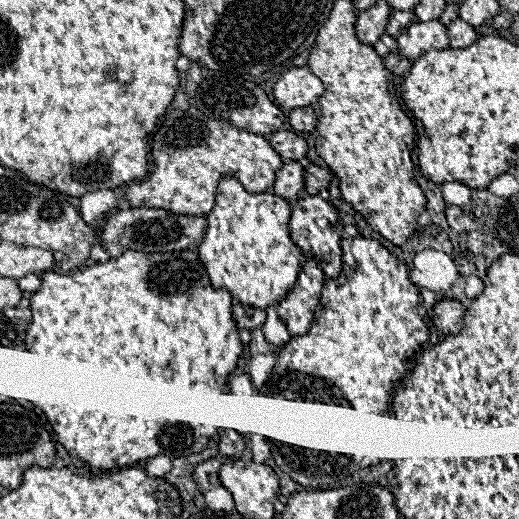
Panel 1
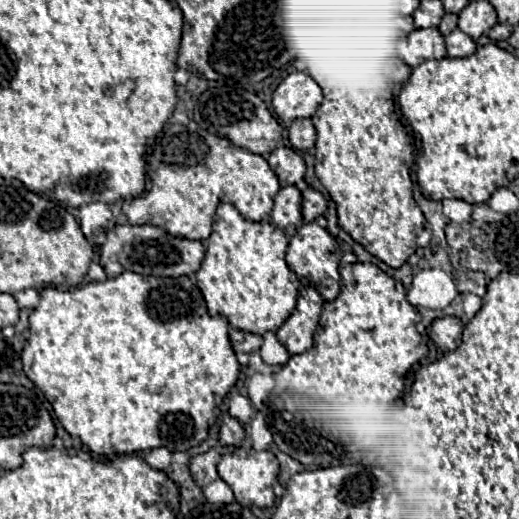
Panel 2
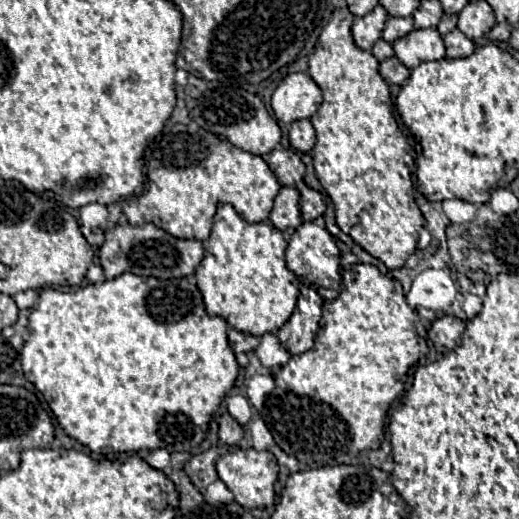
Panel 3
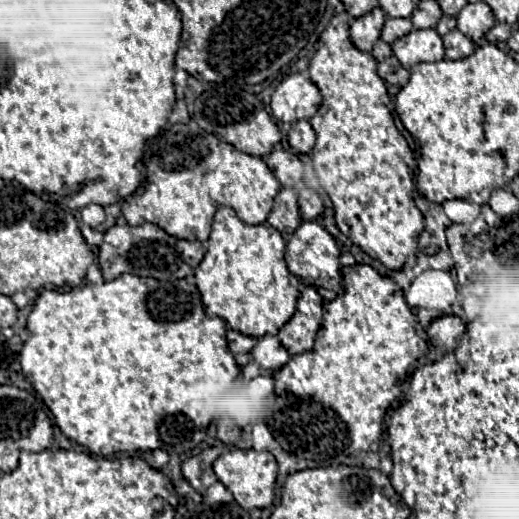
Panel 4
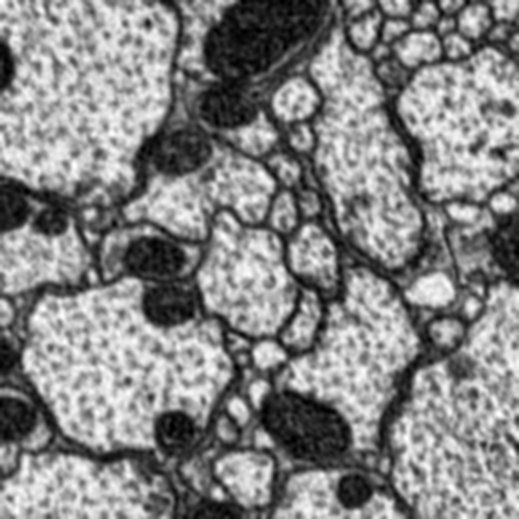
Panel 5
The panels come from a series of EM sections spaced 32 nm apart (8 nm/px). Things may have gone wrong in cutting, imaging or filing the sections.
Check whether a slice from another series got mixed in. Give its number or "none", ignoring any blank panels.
none

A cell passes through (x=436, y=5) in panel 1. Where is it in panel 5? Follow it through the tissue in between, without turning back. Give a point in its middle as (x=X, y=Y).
(x=426, y=16)

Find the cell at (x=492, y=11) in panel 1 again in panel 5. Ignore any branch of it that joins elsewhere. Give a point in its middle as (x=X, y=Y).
(x=474, y=20)

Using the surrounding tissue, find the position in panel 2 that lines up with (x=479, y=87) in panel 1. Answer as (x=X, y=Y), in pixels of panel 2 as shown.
(x=478, y=98)

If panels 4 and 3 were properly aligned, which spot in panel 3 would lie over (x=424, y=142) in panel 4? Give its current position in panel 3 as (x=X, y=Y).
(x=424, y=142)

